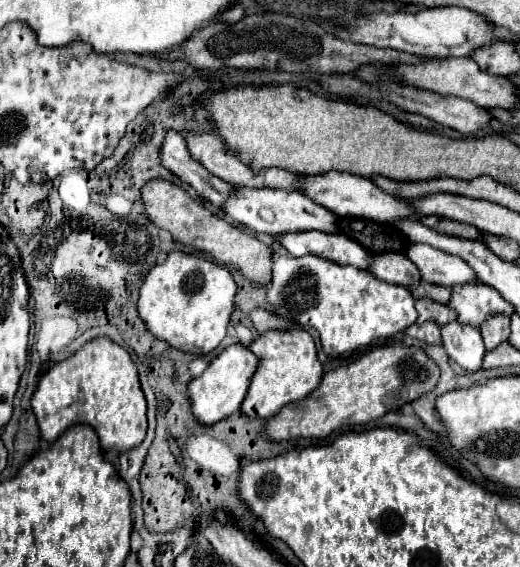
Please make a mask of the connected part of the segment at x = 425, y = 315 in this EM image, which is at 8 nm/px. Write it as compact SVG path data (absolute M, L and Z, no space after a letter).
M421 298L415 302L415 308L419 312L419 318L417 318L417 324L423 324L427 320L433 320L437 322L439 326L447 324L447 322L453 322L457 318L457 314L445 306L445 304L439 304L439 302L433 302L429 298Z

